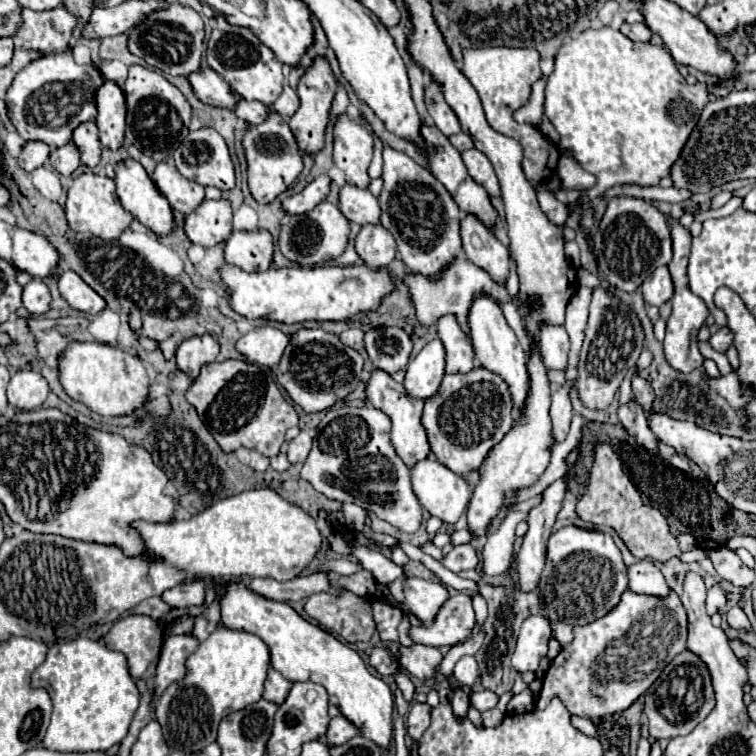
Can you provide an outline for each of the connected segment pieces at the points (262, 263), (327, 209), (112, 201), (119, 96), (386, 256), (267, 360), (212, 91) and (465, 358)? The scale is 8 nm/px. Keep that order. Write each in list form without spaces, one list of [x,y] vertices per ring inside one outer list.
[[[234,230],[230,238],[226,240],[224,258],[226,262],[246,270],[268,270],[272,266],[272,236],[266,230],[254,230],[254,232],[240,232]]]
[[[324,200],[306,214],[286,216],[282,220],[278,246],[290,262],[298,262],[300,266],[310,268],[316,264],[324,264],[332,258],[338,258],[348,244],[348,234],[350,234],[350,224],[346,222],[346,218],[342,218],[342,212],[338,210],[338,206]]]
[[[84,172],[78,178],[74,178],[72,186],[68,188],[66,220],[68,220],[68,226],[76,232],[90,232],[92,236],[102,238],[102,240],[116,240],[130,226],[134,216],[126,212],[122,204],[118,202],[116,184],[112,178]]]
[[[104,80],[104,84],[96,90],[94,96],[98,114],[96,114],[96,126],[102,146],[106,148],[120,148],[124,140],[124,128],[126,128],[126,100],[118,84],[112,80]]]
[[[362,224],[356,236],[356,252],[370,268],[382,268],[394,260],[394,236],[382,224]]]
[[[260,326],[252,328],[248,334],[244,334],[236,342],[236,350],[248,358],[248,362],[254,362],[258,366],[276,368],[278,358],[282,358],[282,352],[288,344],[288,336],[280,332],[274,326]]]
[[[202,66],[198,72],[192,72],[186,78],[188,78],[196,98],[202,100],[204,104],[232,110],[234,104],[240,100],[230,90],[230,86],[226,86],[226,80],[218,72],[214,72],[212,68],[208,68],[208,66]]]
[[[456,318],[438,320],[438,338],[446,348],[446,374],[466,374],[474,368],[474,348],[470,336],[462,334]]]

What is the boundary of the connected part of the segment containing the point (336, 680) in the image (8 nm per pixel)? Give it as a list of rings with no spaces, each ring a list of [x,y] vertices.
[[[230,584],[222,594],[222,624],[226,628],[244,630],[262,638],[272,654],[272,668],[276,668],[290,682],[318,682],[328,690],[330,704],[338,706],[340,714],[348,718],[364,738],[378,744],[382,750],[392,740],[392,712],[394,698],[390,688],[372,676],[362,658],[336,640],[326,630],[302,620],[288,604],[270,602],[258,594],[250,594],[244,584]]]

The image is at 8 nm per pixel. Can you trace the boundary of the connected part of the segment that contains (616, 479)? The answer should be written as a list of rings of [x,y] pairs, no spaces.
[[[592,468],[588,488],[584,496],[578,500],[576,514],[586,522],[612,526],[622,538],[622,542],[626,544],[626,548],[632,552],[632,556],[636,556],[638,560],[650,558],[650,560],[666,562],[680,554],[678,540],[670,532],[666,518],[656,508],[644,506],[640,492],[624,474],[622,468],[620,472],[614,468]]]

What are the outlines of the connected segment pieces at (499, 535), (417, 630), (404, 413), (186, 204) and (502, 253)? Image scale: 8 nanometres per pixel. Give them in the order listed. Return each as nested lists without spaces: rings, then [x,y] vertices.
[[[542,494],[522,502],[522,504],[516,504],[506,520],[502,522],[502,526],[498,528],[498,532],[494,532],[492,536],[488,536],[488,542],[484,546],[484,552],[482,552],[482,566],[484,566],[484,574],[486,576],[498,576],[502,572],[508,570],[510,566],[510,556],[512,556],[512,546],[514,546],[514,540],[516,540],[516,526],[518,522],[522,522],[528,512],[538,506],[542,502]]]
[[[456,594],[442,604],[430,626],[410,626],[408,636],[412,642],[424,646],[454,646],[470,638],[474,622],[476,620],[470,596]]]
[[[380,368],[372,370],[370,374],[370,380],[366,384],[366,402],[370,402],[374,408],[382,410],[390,422],[392,422],[392,430],[390,430],[390,442],[396,450],[396,454],[404,460],[404,464],[412,466],[414,462],[422,460],[428,456],[430,452],[430,444],[428,444],[428,438],[426,438],[426,432],[424,432],[424,426],[420,422],[420,416],[422,416],[422,400],[420,398],[412,398],[404,386],[396,380],[392,380],[392,376]]]
[[[160,162],[154,170],[154,176],[150,178],[156,188],[168,198],[172,210],[190,214],[190,210],[194,210],[194,206],[204,200],[204,188],[198,182],[184,178],[178,168],[168,162]]]
[[[466,214],[460,220],[460,238],[466,258],[486,270],[496,282],[506,284],[510,272],[508,248],[486,228],[474,214]]]

